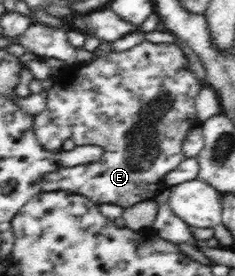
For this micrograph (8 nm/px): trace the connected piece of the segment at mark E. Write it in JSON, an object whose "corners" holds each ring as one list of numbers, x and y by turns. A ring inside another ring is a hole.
{"corners":[[146,41,142,42,142,44,138,44,138,46,134,46,134,48,130,48,130,50,124,50,124,52,106,53,104,56,96,57,93,61,88,63,69,66,65,70,57,71,52,77,54,82,51,89,47,91,47,107,42,110,42,112,38,112,33,120,33,129,38,142,52,152,60,152,60,150,63,150,62,144,70,138,70,140,74,141,75,146,88,146,88,144,100,146,100,148,103,148,103,155,99,161,92,164,60,168,57,171,46,174,46,176,41,179,41,191,67,191,76,195,86,196,86,198,98,206,100,204,116,204,122,207,122,209,131,208,143,201,158,199,159,192,164,188,164,178,168,175,168,172,176,170,185,158,182,152,182,143,188,131,191,128,201,126,200,121,197,119,195,100,204,84,188,69,188,60,180,47,175,43,155,44]]}

